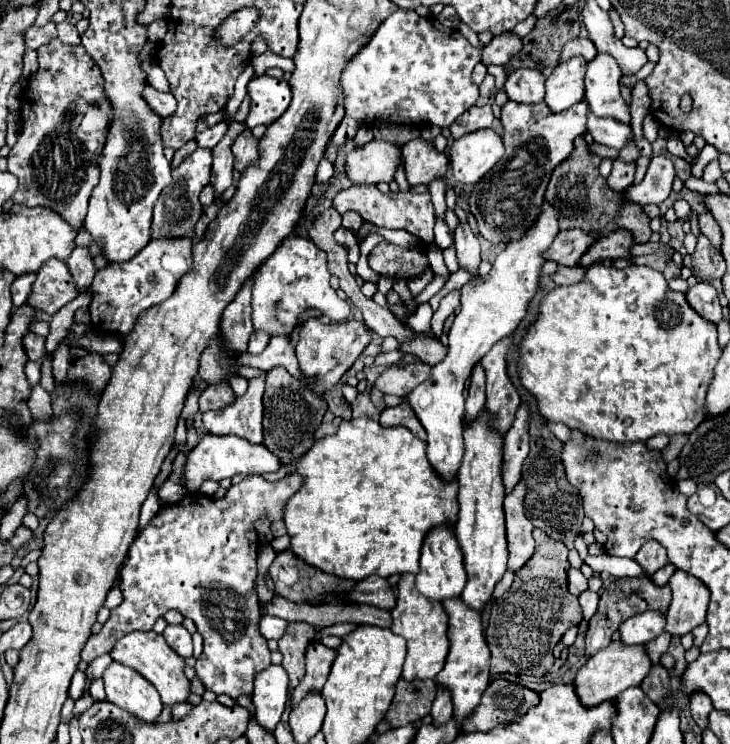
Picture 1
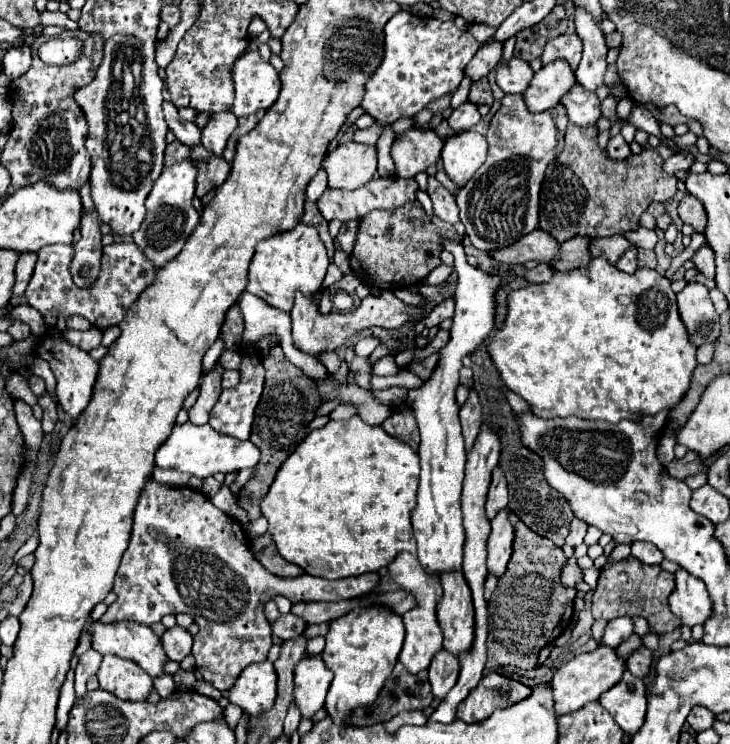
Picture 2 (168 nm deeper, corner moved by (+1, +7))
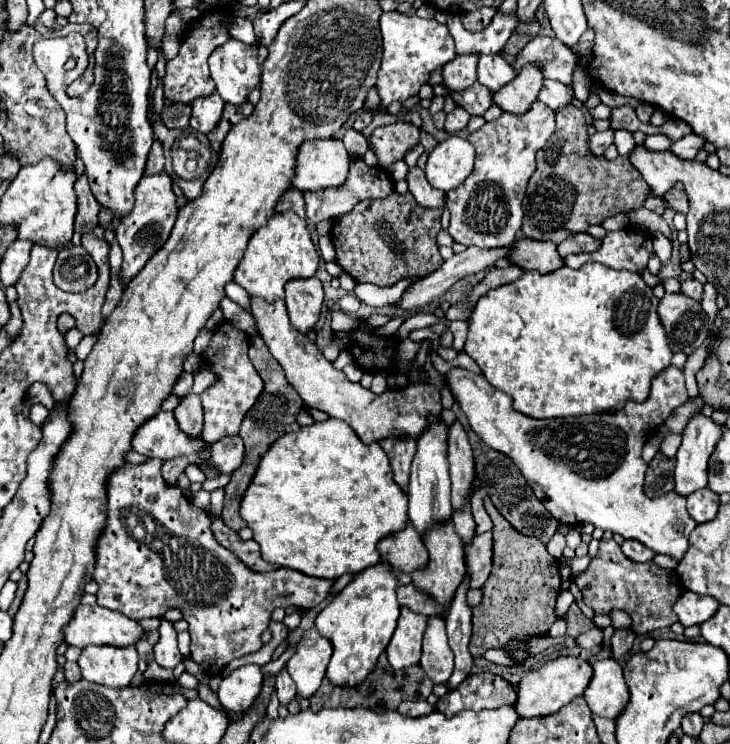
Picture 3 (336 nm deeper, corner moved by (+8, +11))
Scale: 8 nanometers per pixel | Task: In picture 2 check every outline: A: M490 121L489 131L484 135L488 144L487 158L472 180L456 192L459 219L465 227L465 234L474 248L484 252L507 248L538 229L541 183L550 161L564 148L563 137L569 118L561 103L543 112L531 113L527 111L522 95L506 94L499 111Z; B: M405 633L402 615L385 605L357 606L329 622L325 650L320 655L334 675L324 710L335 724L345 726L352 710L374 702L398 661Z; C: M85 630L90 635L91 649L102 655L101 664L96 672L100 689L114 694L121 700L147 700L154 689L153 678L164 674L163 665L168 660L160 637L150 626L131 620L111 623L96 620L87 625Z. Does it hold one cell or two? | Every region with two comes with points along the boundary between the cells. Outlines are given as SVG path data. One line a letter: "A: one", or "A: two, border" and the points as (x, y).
A: one
B: one
C: two, border (102, 656), (114, 654), (130, 659), (137, 663), (152, 678)

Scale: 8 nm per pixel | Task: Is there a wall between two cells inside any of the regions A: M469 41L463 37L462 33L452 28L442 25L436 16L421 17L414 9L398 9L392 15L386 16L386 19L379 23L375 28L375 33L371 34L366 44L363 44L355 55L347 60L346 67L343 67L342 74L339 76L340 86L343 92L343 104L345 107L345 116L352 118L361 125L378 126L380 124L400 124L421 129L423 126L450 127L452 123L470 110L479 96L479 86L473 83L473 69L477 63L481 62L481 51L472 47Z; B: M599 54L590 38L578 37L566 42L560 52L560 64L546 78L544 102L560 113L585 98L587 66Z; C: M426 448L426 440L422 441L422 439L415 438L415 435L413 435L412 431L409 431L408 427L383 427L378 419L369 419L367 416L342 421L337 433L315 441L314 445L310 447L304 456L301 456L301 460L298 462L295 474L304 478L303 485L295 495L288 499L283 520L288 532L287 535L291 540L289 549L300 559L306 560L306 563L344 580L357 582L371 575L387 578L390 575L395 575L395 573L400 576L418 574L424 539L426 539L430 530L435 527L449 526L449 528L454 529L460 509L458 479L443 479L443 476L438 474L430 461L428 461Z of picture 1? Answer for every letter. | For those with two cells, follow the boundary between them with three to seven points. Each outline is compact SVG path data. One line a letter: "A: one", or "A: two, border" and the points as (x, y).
A: one
B: two, border (560, 62), (575, 54), (581, 54), (588, 62)
C: one

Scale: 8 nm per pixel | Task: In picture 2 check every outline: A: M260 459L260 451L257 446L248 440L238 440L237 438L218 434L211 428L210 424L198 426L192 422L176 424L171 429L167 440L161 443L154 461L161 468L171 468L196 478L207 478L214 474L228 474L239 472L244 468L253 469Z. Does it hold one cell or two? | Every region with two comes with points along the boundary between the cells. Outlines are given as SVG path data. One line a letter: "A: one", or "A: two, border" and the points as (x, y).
A: one

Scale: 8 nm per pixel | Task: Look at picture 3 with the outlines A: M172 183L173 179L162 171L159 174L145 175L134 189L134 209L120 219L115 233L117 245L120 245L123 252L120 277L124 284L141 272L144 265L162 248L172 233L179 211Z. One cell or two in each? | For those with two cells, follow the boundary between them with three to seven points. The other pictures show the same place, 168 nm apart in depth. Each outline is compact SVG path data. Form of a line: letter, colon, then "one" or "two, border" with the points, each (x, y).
A: one

